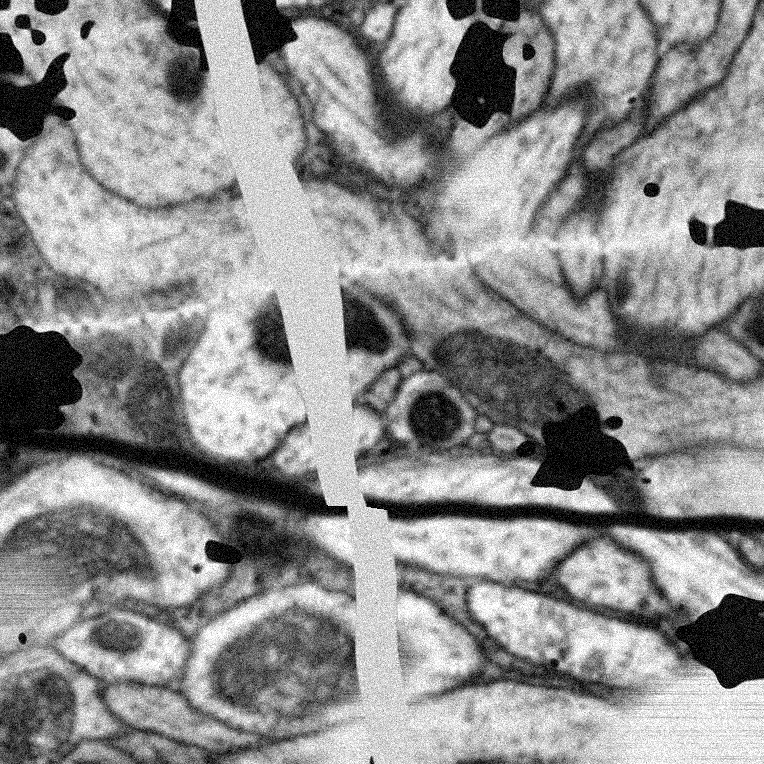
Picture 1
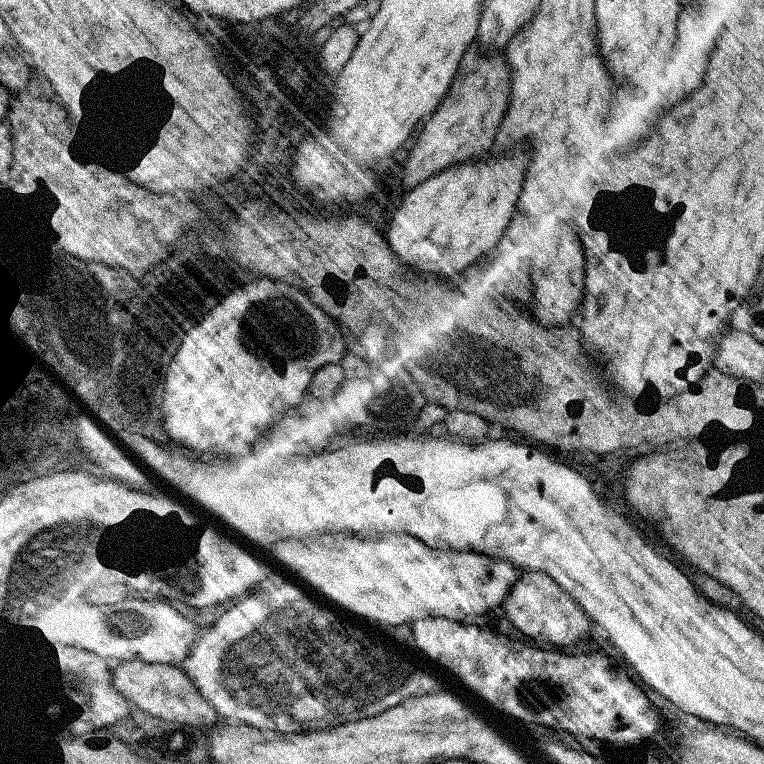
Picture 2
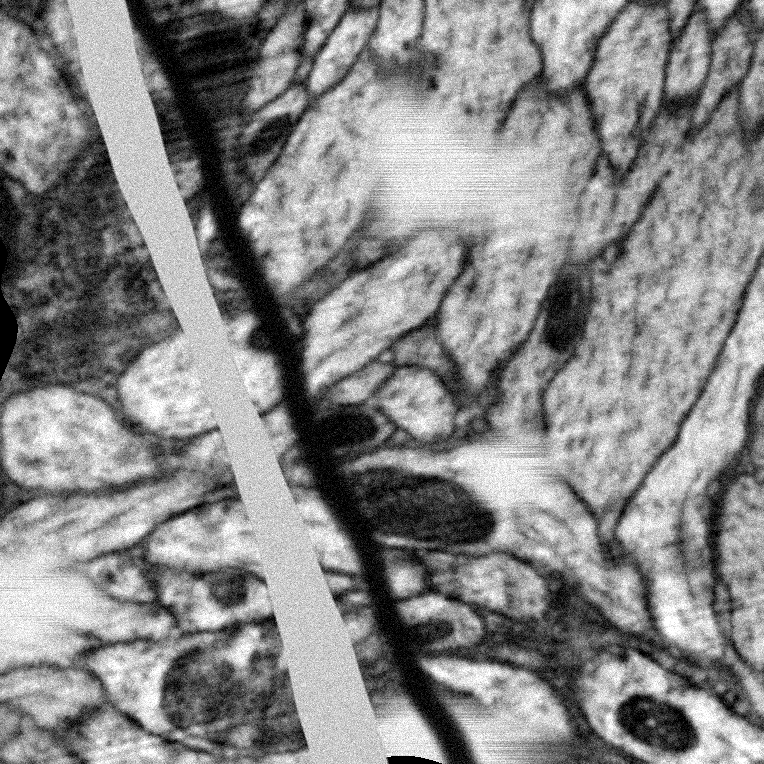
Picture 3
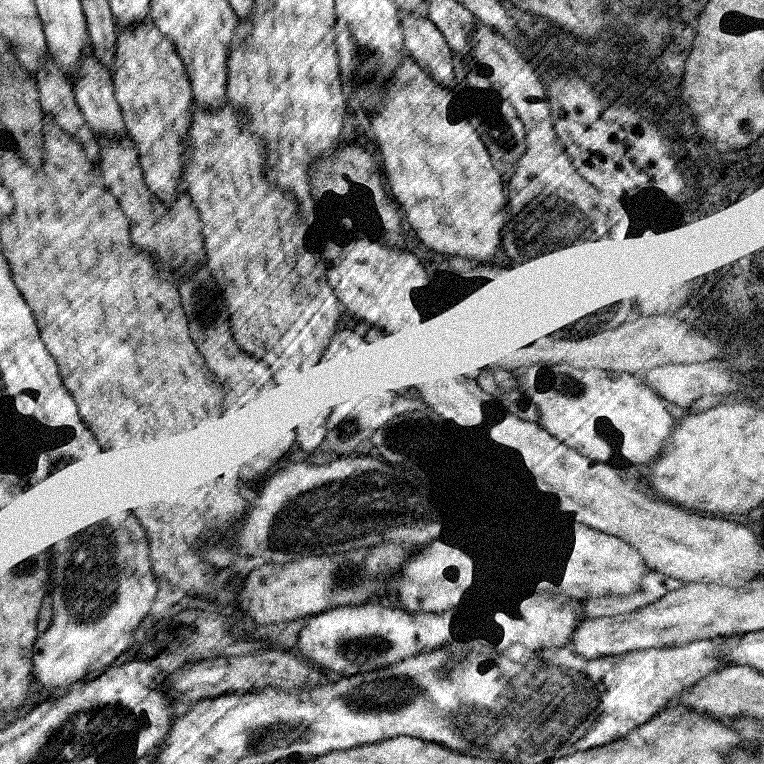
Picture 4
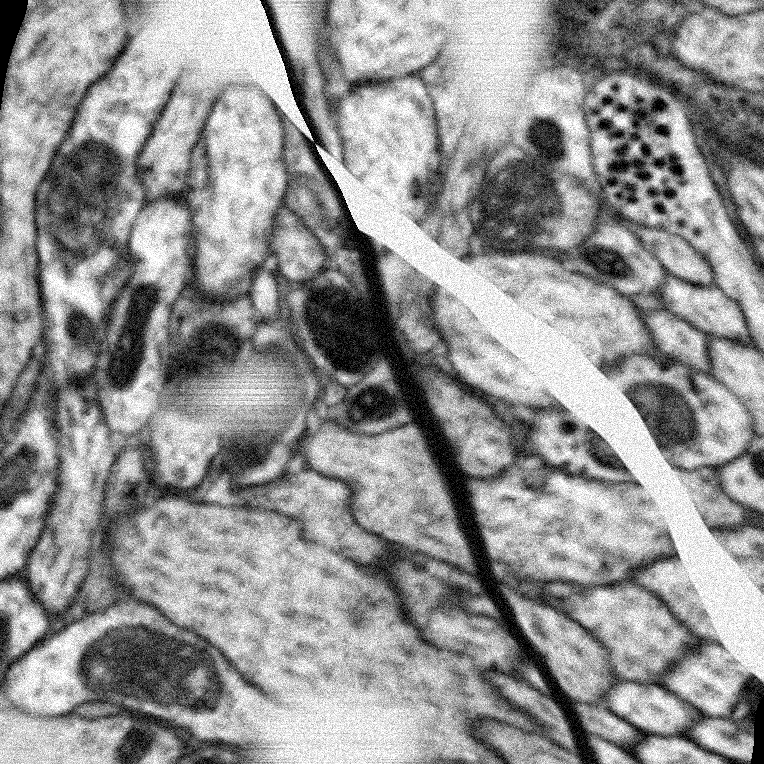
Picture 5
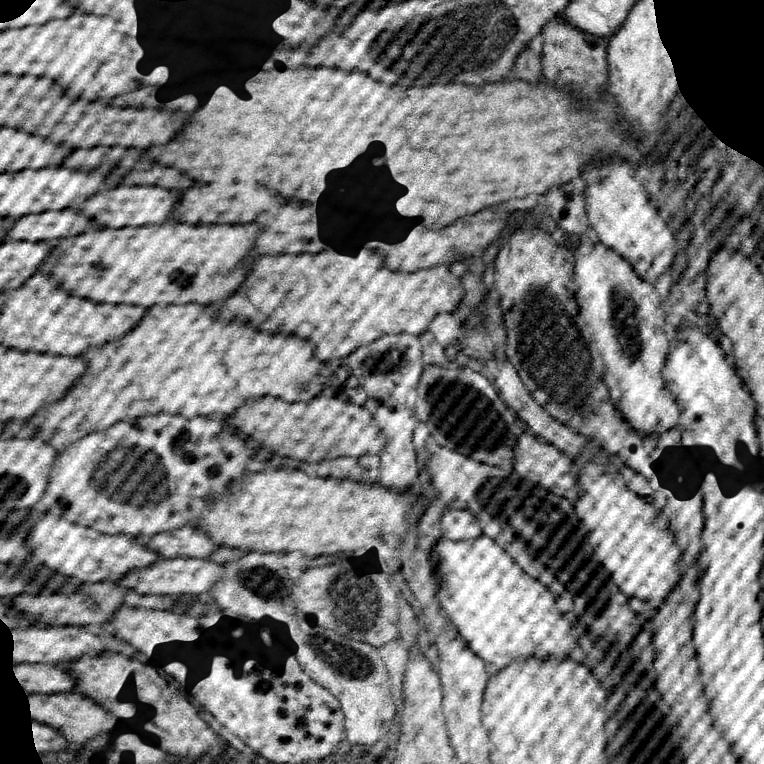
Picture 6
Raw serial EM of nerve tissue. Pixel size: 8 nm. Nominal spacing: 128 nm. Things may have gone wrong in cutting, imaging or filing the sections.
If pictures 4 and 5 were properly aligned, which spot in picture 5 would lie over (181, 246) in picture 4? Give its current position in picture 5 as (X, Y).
(463, 593)

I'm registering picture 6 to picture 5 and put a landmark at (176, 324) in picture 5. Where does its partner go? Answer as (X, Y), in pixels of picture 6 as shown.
(589, 351)

